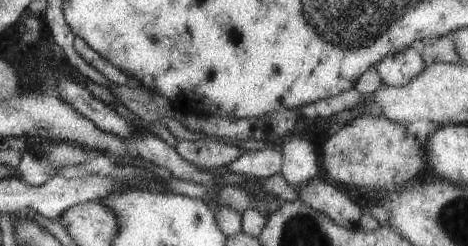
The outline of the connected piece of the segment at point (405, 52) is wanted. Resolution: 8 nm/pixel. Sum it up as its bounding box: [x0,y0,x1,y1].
[375,46,425,87]

